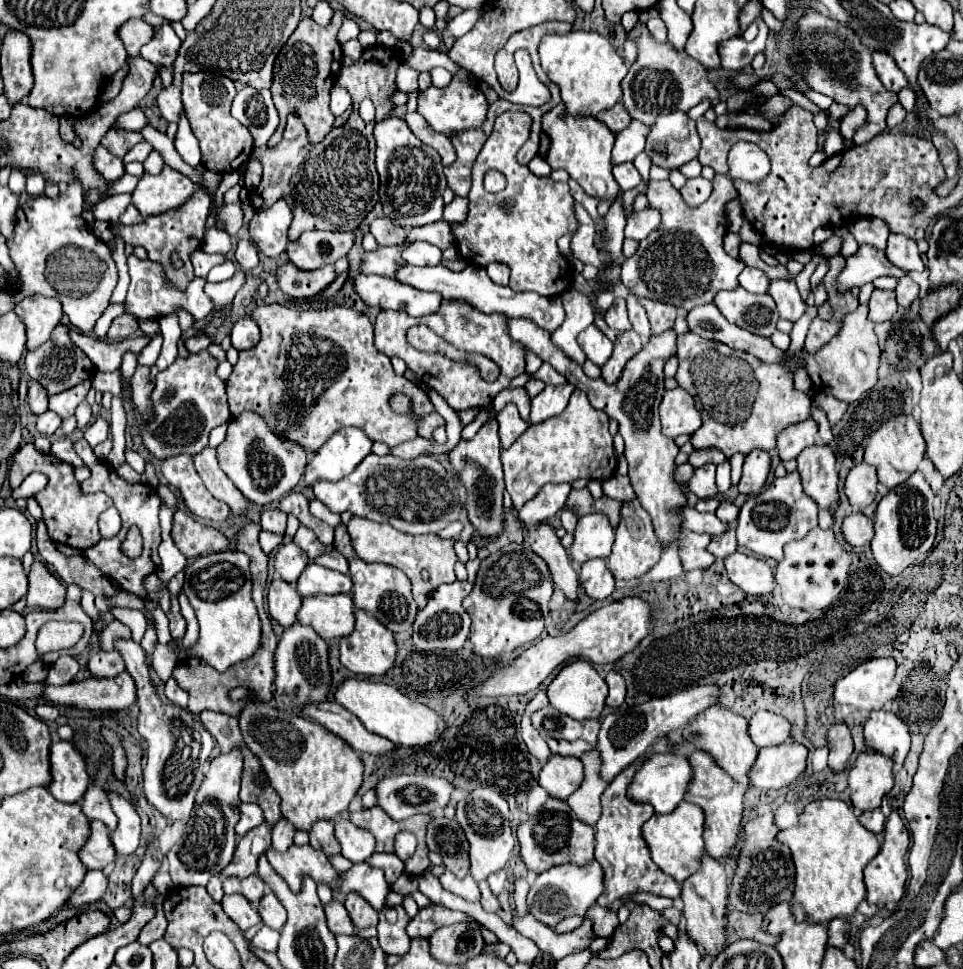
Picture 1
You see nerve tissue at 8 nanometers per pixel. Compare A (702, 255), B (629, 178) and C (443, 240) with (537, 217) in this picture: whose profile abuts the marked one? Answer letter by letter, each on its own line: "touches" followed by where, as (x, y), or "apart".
A: apart
B: apart
C: touches (453, 233)

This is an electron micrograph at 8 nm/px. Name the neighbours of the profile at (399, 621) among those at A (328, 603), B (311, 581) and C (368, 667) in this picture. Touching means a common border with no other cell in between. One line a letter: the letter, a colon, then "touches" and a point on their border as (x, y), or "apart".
A: touches (353, 602)
B: touches (351, 581)
C: touches (377, 619)

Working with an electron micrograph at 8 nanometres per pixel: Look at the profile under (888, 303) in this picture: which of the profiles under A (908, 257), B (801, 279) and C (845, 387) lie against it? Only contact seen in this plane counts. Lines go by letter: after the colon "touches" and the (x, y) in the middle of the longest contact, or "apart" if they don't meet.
A: apart
B: apart
C: touches (868, 314)

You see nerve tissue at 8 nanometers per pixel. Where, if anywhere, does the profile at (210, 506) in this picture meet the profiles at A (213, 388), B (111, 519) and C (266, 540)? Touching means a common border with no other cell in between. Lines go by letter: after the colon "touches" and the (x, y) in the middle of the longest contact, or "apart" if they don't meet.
A: touches (178, 455)
B: apart
C: apart

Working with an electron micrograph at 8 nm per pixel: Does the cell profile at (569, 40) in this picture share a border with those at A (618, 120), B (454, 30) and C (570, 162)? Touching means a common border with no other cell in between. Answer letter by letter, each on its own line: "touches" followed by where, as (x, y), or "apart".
A: touches (608, 107)
B: apart
C: touches (575, 114)

